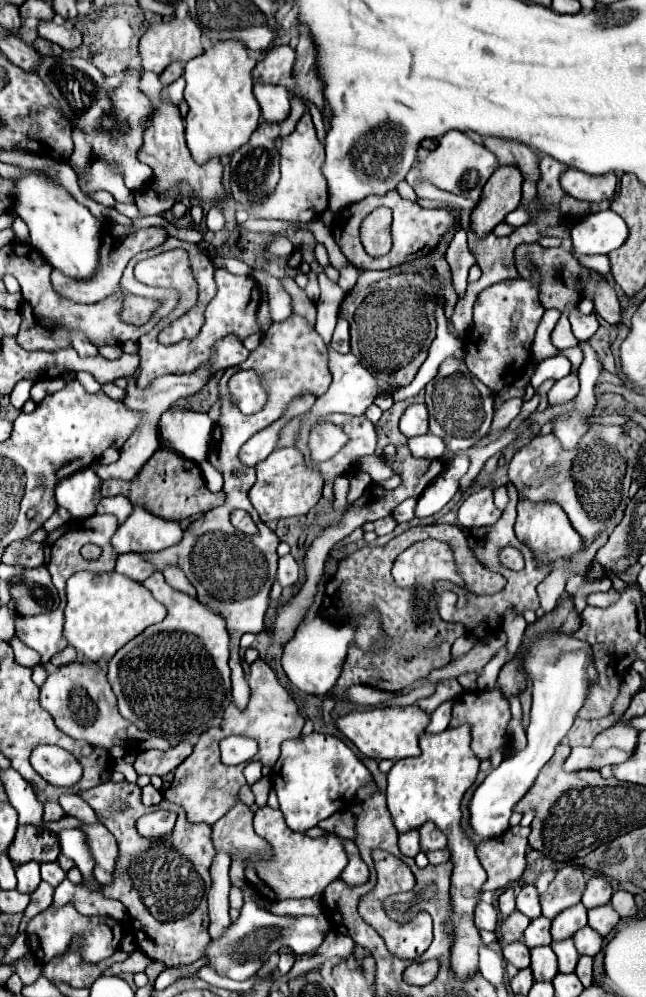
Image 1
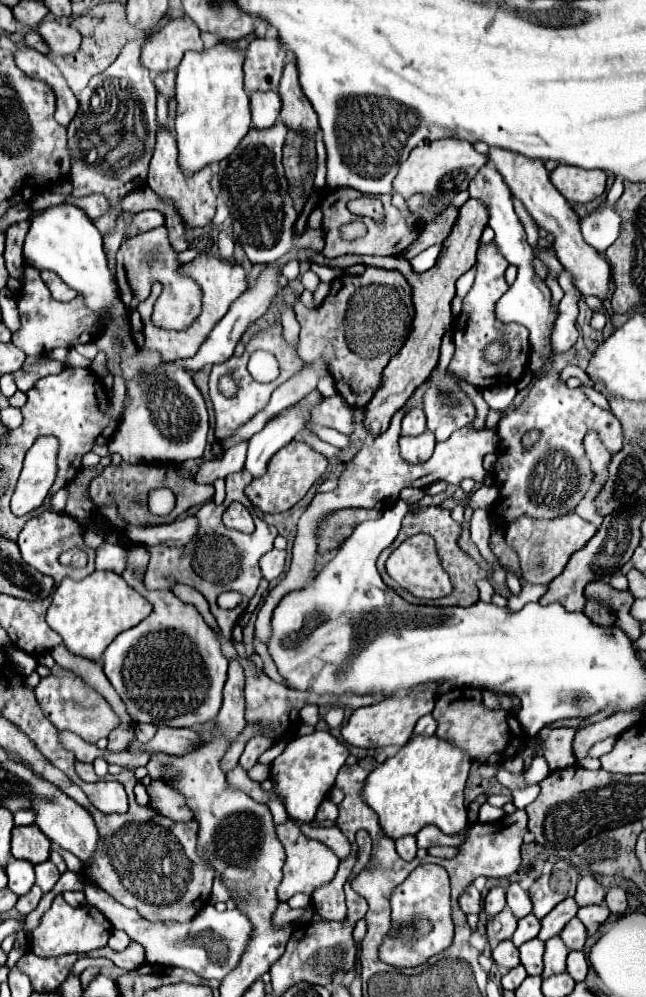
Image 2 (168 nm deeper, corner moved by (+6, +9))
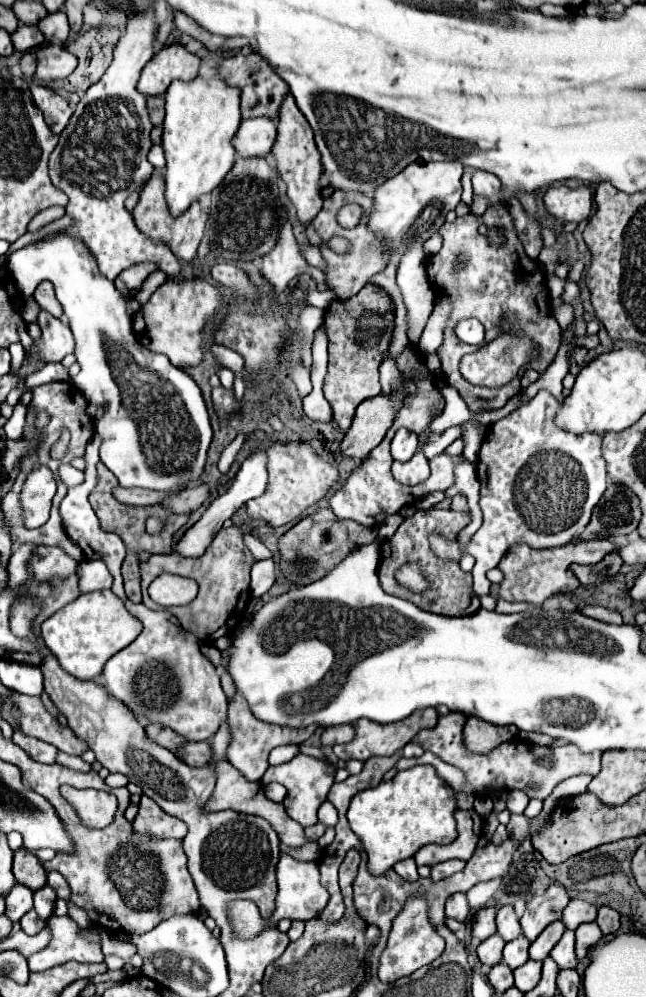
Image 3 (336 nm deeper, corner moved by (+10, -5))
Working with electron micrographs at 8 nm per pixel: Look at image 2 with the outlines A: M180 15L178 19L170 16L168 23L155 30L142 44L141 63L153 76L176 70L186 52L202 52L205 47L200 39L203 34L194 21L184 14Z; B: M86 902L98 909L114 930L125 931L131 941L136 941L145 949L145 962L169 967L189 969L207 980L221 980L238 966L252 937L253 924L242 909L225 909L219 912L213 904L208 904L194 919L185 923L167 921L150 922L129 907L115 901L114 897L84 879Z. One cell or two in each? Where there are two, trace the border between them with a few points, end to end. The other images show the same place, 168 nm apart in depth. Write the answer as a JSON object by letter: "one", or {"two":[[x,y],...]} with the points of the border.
{"A":"one","B":"one"}

